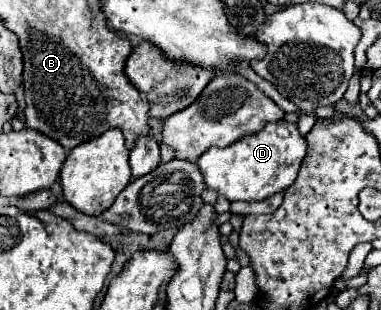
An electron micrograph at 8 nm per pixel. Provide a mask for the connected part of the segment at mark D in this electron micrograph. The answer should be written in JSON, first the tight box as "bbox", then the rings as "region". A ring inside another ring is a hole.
{"bbox":[199,120,307,201],"region":[[[285,120],[267,123],[261,131],[241,137],[229,147],[211,147],[199,159],[199,171],[207,187],[217,189],[229,201],[263,201],[279,191],[285,191],[297,177],[307,143],[301,137],[297,124]]]}

